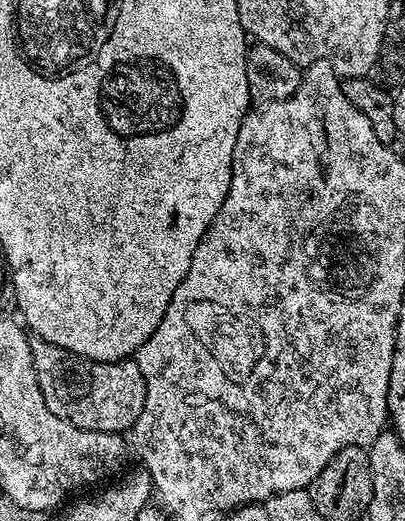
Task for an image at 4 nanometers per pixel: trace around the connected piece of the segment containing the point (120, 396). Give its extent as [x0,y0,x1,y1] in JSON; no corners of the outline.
[31,339,147,433]

